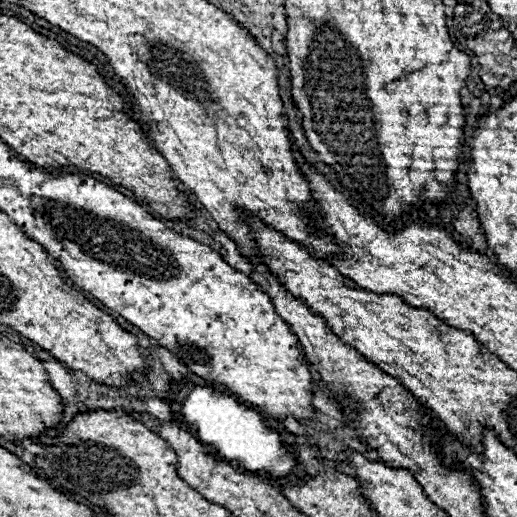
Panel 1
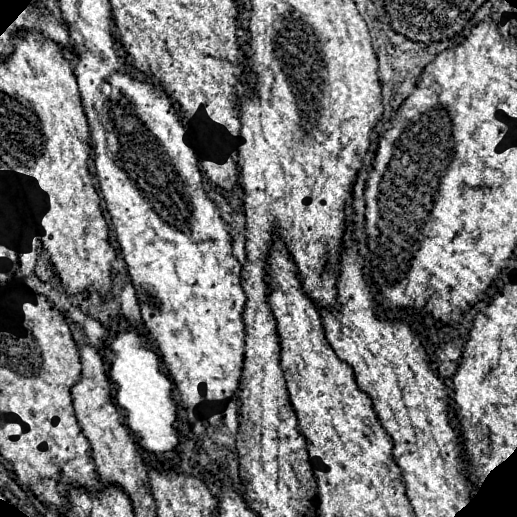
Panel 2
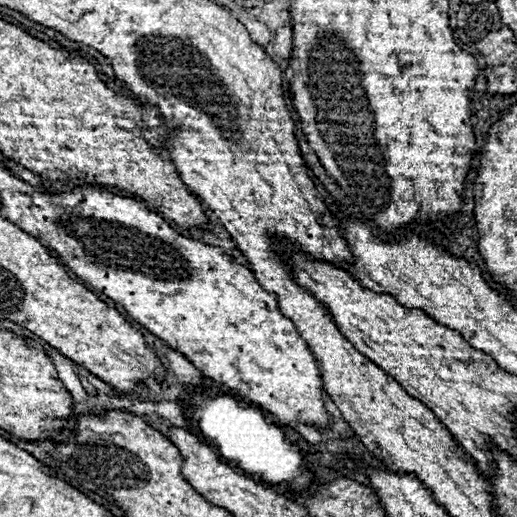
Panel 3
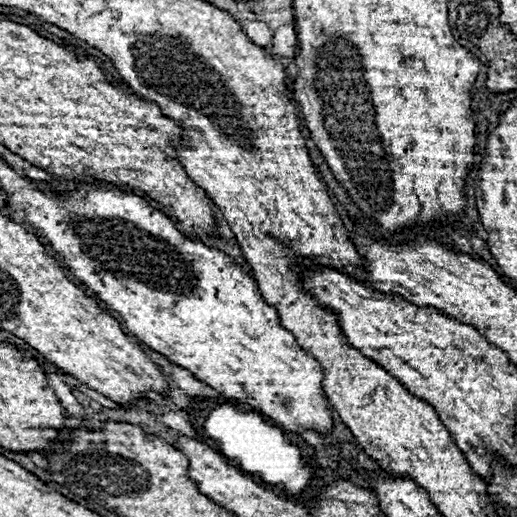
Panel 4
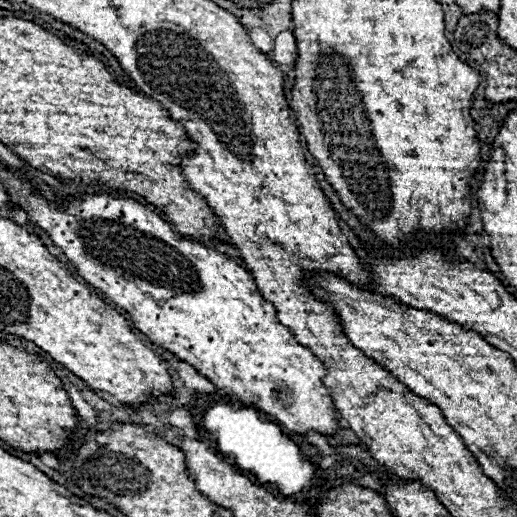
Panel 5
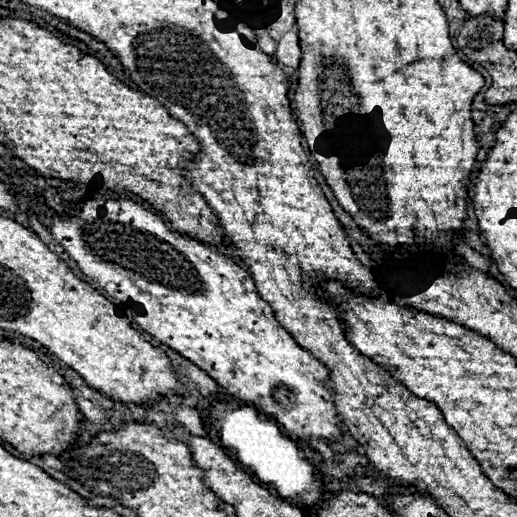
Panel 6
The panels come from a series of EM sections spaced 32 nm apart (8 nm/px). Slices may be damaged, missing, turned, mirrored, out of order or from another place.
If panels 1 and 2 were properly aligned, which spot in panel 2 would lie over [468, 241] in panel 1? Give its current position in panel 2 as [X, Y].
[441, 363]

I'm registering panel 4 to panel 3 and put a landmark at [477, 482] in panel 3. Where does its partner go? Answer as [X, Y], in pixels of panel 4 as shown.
[468, 481]

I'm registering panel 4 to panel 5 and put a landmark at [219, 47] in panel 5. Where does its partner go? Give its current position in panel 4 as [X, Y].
[213, 46]

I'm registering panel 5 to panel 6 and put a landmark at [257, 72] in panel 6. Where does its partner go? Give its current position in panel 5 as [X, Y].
[255, 72]

